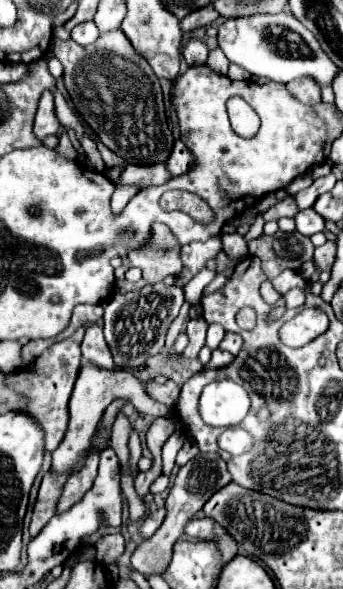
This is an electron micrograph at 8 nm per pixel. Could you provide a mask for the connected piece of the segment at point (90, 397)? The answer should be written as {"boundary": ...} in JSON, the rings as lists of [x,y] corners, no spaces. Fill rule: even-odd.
{"boundary":[[[86,361],[86,363],[80,365],[80,373],[78,373],[78,379],[76,379],[76,385],[74,385],[74,391],[72,391],[72,397],[70,397],[70,405],[68,405],[70,407],[68,433],[66,433],[64,441],[60,443],[60,447],[52,453],[52,469],[50,469],[52,473],[72,471],[76,467],[76,463],[90,451],[92,439],[96,435],[96,425],[102,419],[106,405],[110,405],[118,397],[132,399],[134,407],[140,413],[146,413],[146,415],[152,415],[152,417],[168,417],[172,413],[170,407],[166,407],[166,405],[154,401],[152,397],[148,397],[142,383],[134,375],[130,375],[128,371],[100,369],[98,365],[88,365],[88,361]]]}

